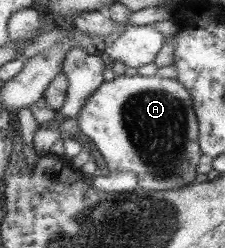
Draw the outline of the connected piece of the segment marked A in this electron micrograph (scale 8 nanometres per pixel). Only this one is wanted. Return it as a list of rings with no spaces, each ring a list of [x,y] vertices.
[[[158,74],[153,77],[116,76],[112,81],[102,82],[96,92],[84,100],[75,119],[79,131],[94,142],[105,158],[109,172],[134,172],[138,176],[138,187],[144,190],[176,190],[194,183],[197,175],[195,166],[205,159],[198,143],[199,124],[190,92],[175,78],[167,79]]]

